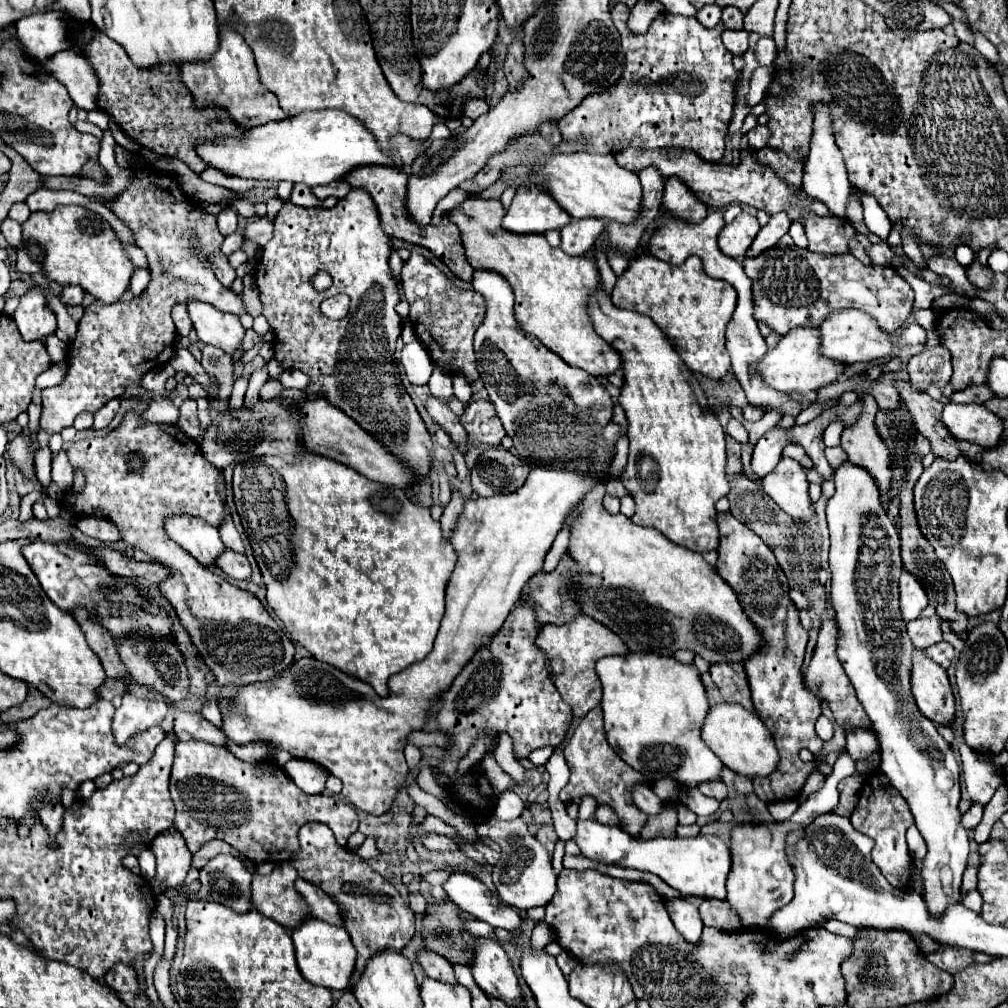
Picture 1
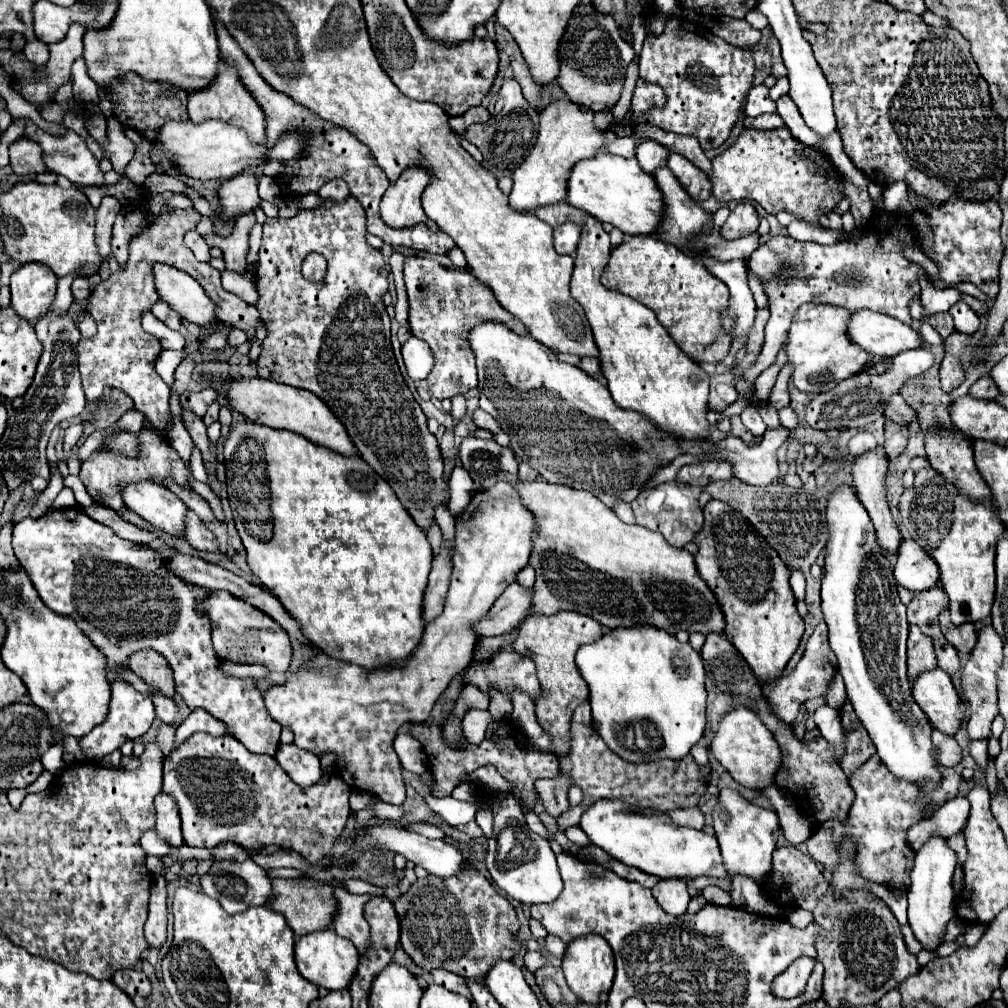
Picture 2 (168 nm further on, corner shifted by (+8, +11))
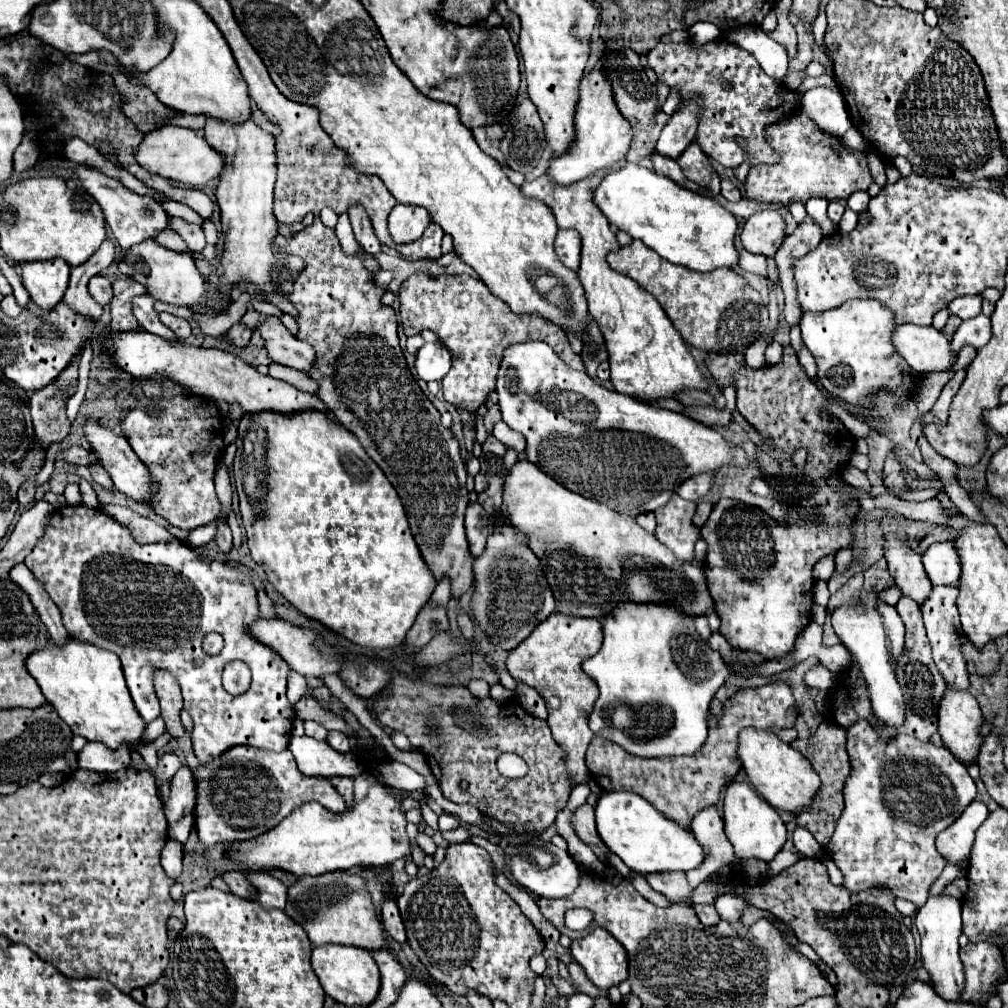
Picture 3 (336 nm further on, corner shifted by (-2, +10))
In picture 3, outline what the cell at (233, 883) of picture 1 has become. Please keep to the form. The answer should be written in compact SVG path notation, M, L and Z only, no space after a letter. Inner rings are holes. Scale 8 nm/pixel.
M246 873L250 883L258 889L258 903L266 909L284 909L286 887L270 873Z

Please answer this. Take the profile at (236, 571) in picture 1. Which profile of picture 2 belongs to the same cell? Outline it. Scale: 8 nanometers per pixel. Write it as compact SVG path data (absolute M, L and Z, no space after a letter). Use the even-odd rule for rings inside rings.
M188 512L188 518L186 518L186 536L184 538L196 550L210 552L210 554L218 554L220 552L218 538L202 524L202 520L194 512Z

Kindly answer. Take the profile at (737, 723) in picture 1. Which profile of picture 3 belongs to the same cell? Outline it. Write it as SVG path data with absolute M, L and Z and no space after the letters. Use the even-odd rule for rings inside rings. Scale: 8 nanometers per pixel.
M744 729L740 733L738 757L742 767L756 787L756 791L774 807L786 813L798 815L800 811L810 811L814 805L814 797L820 789L820 777L812 769L810 761L806 761L798 751L794 751L788 743L782 743L774 733L762 733L756 729Z

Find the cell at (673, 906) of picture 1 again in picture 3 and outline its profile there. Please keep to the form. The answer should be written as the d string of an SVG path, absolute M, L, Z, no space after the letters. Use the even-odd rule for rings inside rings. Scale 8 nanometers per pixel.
M684 871L650 873L650 875L646 875L646 881L648 881L648 885L654 891L660 891L672 903L678 903L678 905L686 905L688 903L688 895L692 893L692 889L690 889L690 885L686 881L686 873Z

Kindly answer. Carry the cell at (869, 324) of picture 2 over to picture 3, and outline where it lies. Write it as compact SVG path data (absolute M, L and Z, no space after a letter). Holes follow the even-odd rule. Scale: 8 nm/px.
M898 325L892 333L892 339L896 351L914 371L922 375L932 371L948 371L956 363L950 339L934 327Z

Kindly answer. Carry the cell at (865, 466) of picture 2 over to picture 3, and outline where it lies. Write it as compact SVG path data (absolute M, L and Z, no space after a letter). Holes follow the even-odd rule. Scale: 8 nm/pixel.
M896 535L886 537L884 557L888 561L888 571L902 595L922 605L922 601L926 601L926 597L930 595L932 585L926 577L926 571L922 569L920 557L906 547L904 539L898 539Z

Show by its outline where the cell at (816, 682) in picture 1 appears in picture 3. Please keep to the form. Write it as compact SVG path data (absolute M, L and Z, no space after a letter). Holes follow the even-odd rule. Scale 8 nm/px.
M784 681L756 689L740 689L722 703L722 709L722 715L708 713L708 739L694 755L640 759L628 755L628 751L624 751L616 743L608 741L606 745L604 739L594 737L586 753L586 765L604 791L634 791L648 803L652 803L664 817L670 817L674 823L690 829L694 813L702 811L704 807L716 805L722 787L728 783L728 779L732 781L742 769L742 763L736 755L738 733L744 727L776 733L780 729L792 727L798 717L792 689Z

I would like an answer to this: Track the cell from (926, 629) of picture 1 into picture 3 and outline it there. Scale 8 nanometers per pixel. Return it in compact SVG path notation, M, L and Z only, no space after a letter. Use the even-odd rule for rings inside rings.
M940 585L932 589L932 595L926 599L926 603L922 605L922 615L924 615L924 625L928 631L928 641L932 645L932 657L936 667L940 669L946 685L954 691L966 691L970 687L968 681L968 671L966 671L966 661L962 655L962 643L966 643L966 635L962 633L960 627L960 617L958 617L958 609L956 609L956 597L958 597L958 589L956 585Z

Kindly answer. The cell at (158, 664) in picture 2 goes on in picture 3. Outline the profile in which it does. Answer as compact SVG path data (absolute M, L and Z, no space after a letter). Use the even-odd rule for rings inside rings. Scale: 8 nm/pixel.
M156 671L154 673L154 687L156 695L160 699L162 717L166 721L168 733L172 737L182 737L184 727L180 723L180 711L182 711L182 693L178 681L168 671Z

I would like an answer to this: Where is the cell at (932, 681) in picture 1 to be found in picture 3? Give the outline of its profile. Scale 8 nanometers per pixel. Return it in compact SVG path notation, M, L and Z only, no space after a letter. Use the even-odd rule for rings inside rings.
M946 689L938 711L938 723L944 747L964 765L974 763L982 747L980 727L984 725L978 701L968 691Z

